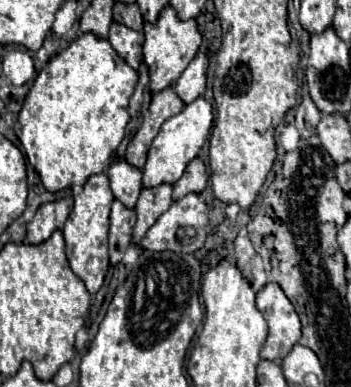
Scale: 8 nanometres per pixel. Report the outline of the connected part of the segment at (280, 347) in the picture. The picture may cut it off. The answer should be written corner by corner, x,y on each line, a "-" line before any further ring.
276,282
266,284
256,294
256,306
264,314
270,328
260,356
266,360
280,360
302,336
300,318
294,306
290,304
288,296

